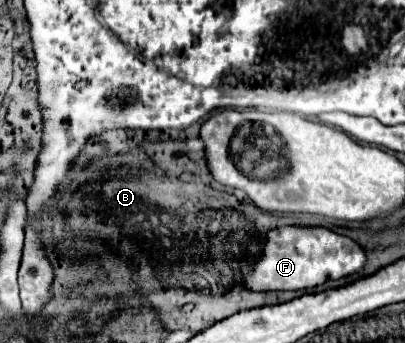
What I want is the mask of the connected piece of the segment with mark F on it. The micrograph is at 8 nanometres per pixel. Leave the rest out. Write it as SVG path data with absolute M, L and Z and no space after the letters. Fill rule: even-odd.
M284 226L266 234L266 246L256 258L254 272L242 278L246 290L278 292L278 290L306 290L324 284L326 280L340 280L360 272L366 266L368 254L354 240L334 234L320 226Z

